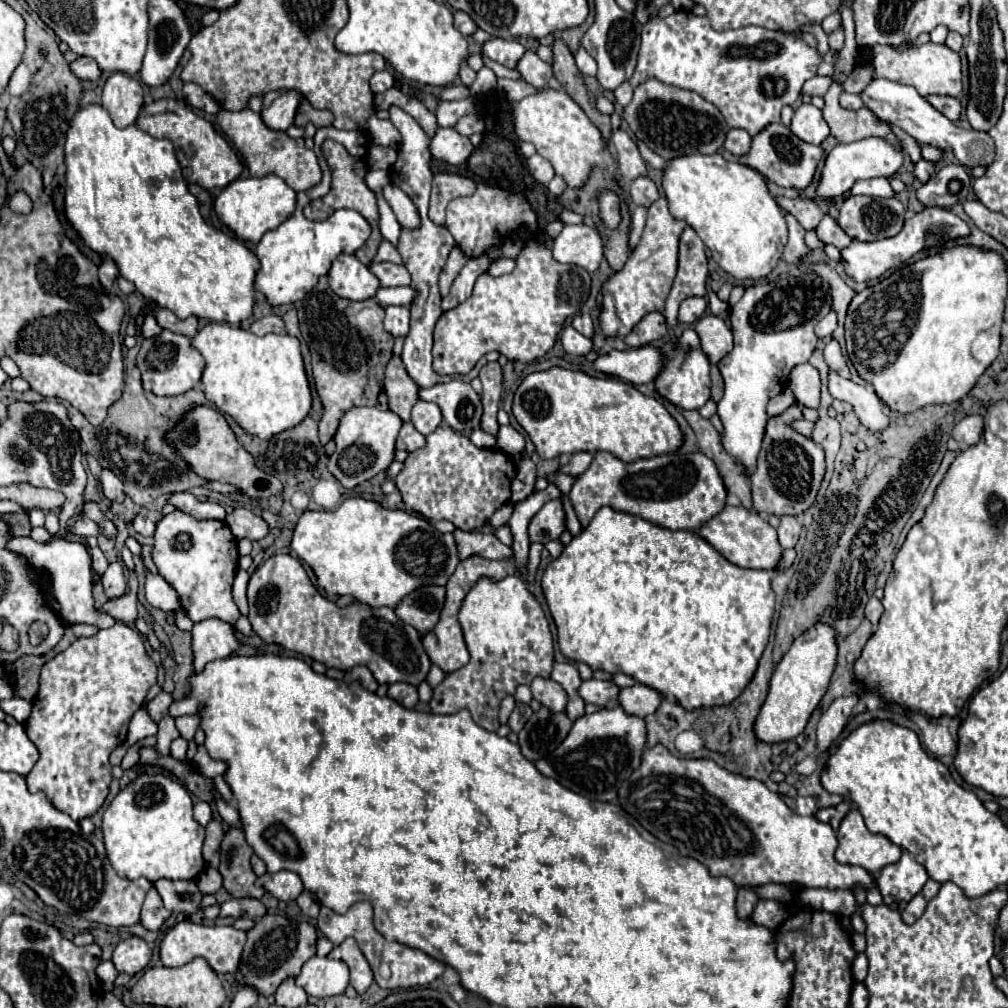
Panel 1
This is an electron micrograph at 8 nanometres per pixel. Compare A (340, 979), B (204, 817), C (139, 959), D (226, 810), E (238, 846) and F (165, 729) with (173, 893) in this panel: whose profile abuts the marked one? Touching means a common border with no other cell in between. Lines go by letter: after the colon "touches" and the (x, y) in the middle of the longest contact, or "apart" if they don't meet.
A: apart
B: apart
C: apart
D: apart
E: apart
F: apart

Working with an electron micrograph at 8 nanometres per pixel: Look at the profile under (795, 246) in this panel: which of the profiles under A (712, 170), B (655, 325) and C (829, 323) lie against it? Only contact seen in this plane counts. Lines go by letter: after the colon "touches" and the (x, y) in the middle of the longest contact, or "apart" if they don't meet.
A: touches (787, 234)
B: apart
C: apart

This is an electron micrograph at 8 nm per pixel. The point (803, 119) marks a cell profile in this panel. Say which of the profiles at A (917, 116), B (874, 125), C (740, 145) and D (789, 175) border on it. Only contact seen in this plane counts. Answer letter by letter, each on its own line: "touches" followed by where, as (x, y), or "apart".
A: apart
B: touches (825, 121)
C: apart
D: touches (802, 140)

